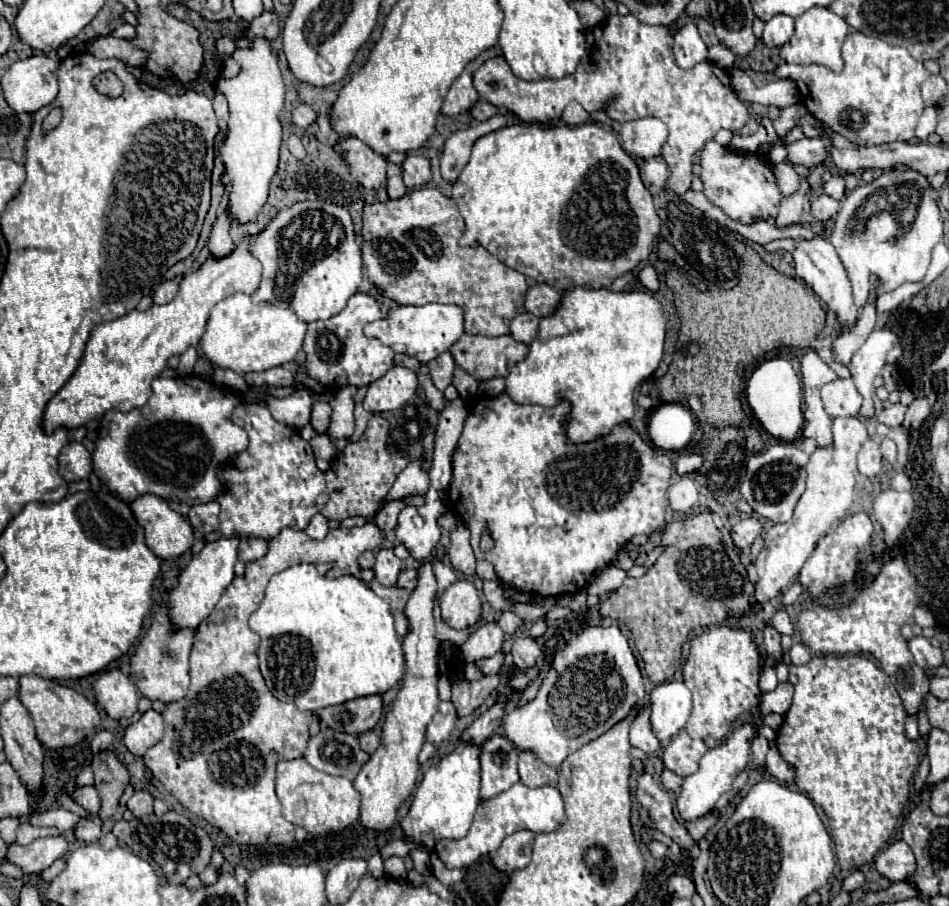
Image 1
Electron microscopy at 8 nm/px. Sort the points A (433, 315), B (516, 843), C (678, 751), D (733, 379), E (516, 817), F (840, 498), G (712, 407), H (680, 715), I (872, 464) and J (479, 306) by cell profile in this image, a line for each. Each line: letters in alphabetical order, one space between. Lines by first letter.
A
B
C
D G
E
F
H
I
J

